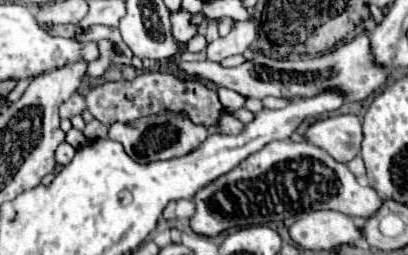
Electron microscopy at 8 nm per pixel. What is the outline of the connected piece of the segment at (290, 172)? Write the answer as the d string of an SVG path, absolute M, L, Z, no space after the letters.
M273 141L265 149L249 155L237 169L225 173L209 183L195 197L197 211L191 217L191 229L199 235L213 237L227 229L267 225L269 221L283 221L299 217L317 209L333 209L355 219L371 219L383 199L373 187L361 185L347 165L333 165L333 157L319 147L305 147L293 141Z

